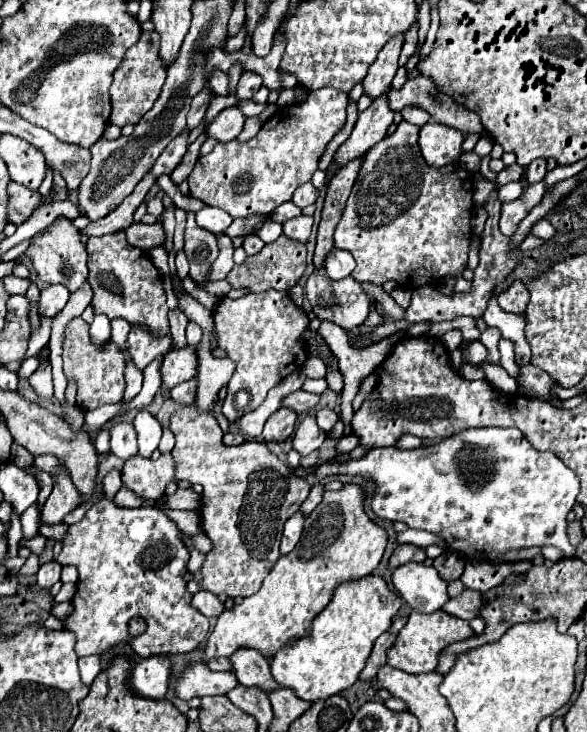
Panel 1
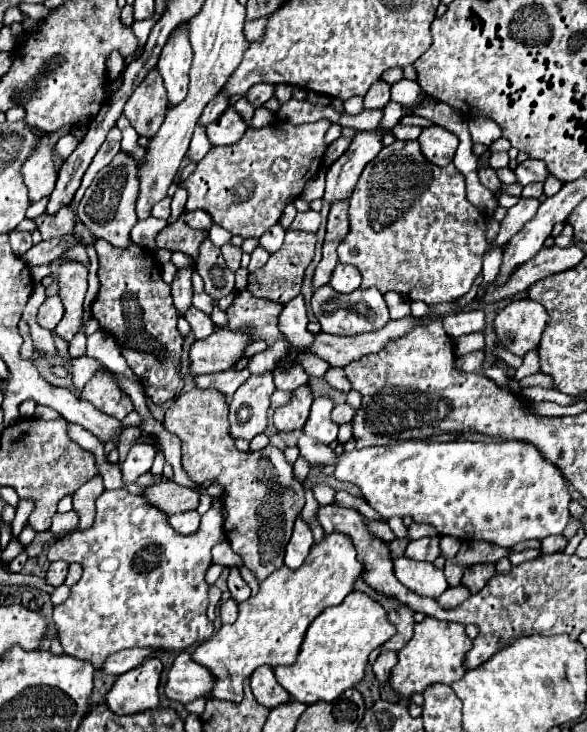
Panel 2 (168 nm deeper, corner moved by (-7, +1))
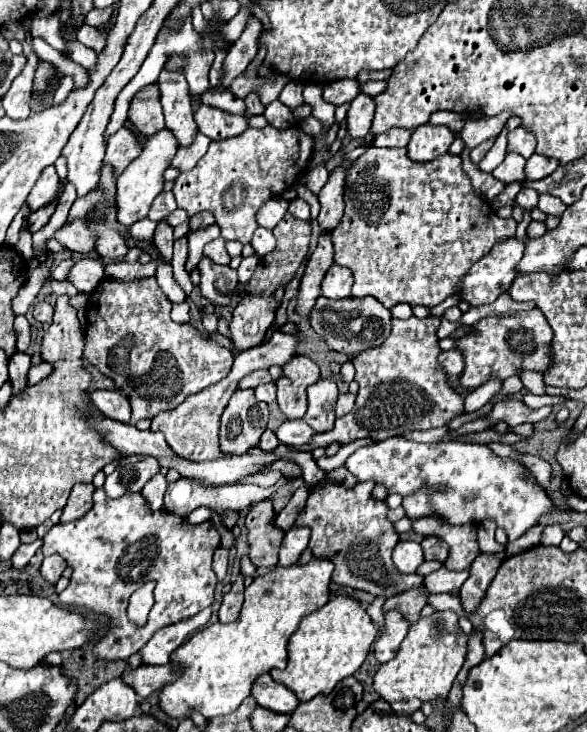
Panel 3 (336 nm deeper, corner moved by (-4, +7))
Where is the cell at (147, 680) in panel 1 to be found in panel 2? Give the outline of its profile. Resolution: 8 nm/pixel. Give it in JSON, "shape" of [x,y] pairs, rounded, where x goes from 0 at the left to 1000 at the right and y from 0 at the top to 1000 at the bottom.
{"shape":[[[252,899],[235,913],[201,923],[181,948],[181,964],[201,978],[269,967],[269,932],[273,913],[266,913],[266,899]]]}

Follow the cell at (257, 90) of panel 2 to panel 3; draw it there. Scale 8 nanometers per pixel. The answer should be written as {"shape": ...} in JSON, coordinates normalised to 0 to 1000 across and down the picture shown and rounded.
{"shape":[[[424,126],[417,134],[421,142],[421,156],[448,156],[451,145],[441,139],[441,128],[438,126]]]}

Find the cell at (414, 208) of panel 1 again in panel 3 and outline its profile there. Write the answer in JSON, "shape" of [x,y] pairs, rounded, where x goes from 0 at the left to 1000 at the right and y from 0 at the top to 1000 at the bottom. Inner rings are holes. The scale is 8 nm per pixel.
{"shape":[[[629,199],[629,205],[601,221],[601,230],[591,238],[588,281],[588,292],[564,322],[571,358],[591,363],[605,377],[598,404],[635,404],[656,421],[680,413],[697,413],[700,418],[721,415],[731,421],[744,418],[782,396],[789,377],[847,328],[874,322],[881,311],[874,298],[850,298],[835,277],[809,265],[802,246],[785,230],[782,213],[755,210],[755,216],[734,221],[704,221],[693,213],[693,202]],[[608,281],[639,281],[639,290],[625,290],[622,298]]]}

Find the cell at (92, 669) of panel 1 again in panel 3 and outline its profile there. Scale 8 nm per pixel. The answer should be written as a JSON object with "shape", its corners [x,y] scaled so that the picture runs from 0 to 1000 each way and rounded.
{"shape":[[[349,831],[332,844],[312,847],[305,852],[291,852],[284,858],[274,858],[264,863],[264,869],[237,888],[244,907],[284,907],[295,888],[302,888],[315,872],[336,861],[346,861],[359,844],[363,833]]]}

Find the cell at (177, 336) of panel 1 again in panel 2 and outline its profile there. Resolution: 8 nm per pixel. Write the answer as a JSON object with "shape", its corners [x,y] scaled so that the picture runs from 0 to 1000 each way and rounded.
{"shape":[[[307,366],[293,391],[293,407],[307,429],[327,418],[327,366]]]}

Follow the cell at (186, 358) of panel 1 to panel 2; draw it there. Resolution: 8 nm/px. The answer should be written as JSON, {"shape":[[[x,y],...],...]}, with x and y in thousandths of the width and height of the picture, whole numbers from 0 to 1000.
{"shape":[[[392,448],[368,451],[348,464],[334,464],[324,475],[327,508],[330,511],[361,511],[385,503],[395,503],[412,486],[426,462],[416,454],[395,454]]]}

